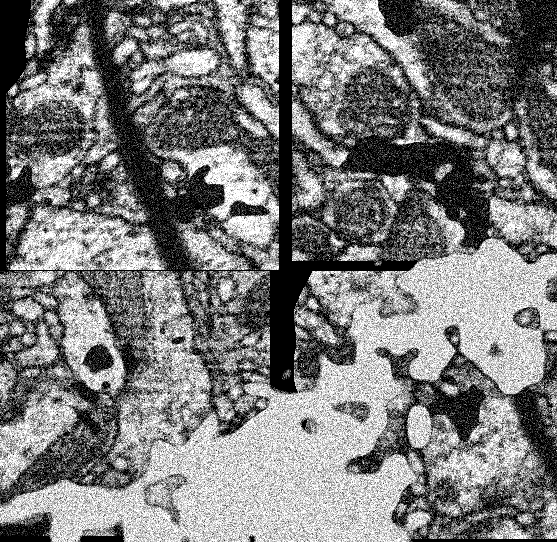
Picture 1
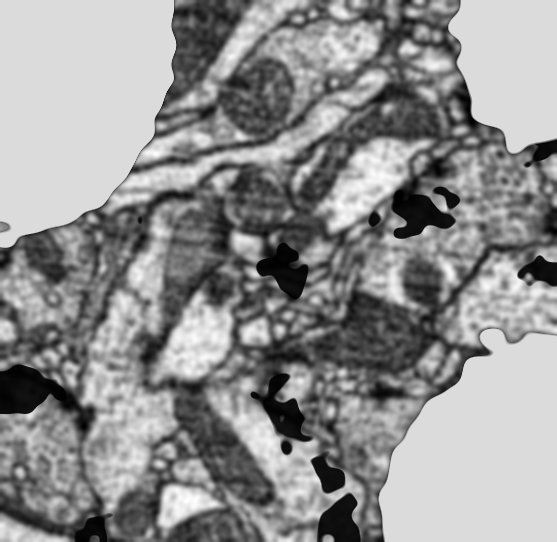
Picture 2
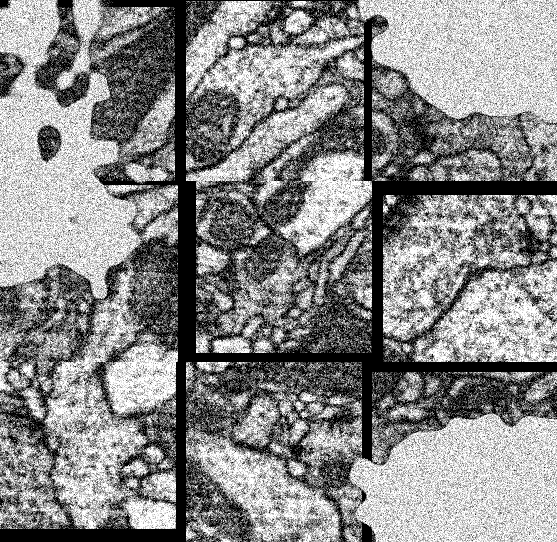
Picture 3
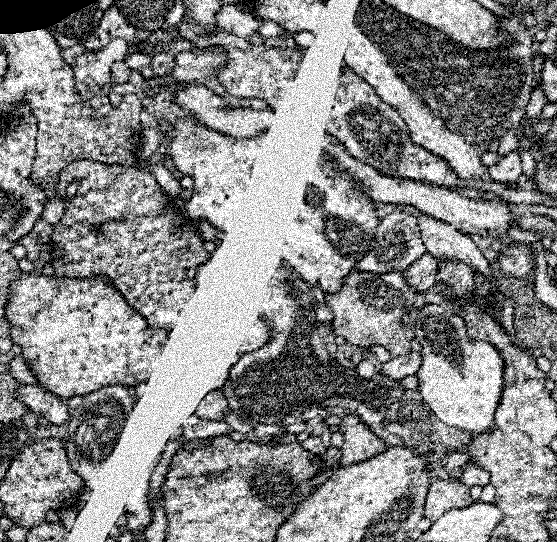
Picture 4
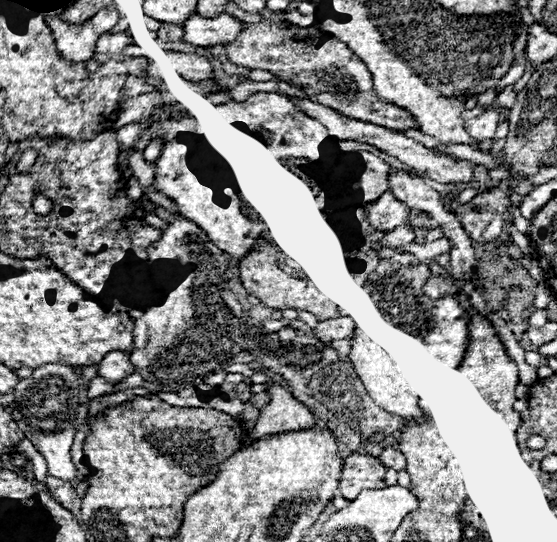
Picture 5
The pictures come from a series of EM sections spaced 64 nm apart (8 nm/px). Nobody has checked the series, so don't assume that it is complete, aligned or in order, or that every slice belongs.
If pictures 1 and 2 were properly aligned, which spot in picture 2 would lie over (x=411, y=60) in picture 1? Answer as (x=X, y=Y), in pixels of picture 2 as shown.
(x=234, y=49)

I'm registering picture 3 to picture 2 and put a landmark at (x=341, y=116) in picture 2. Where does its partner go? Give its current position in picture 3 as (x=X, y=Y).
(x=291, y=138)

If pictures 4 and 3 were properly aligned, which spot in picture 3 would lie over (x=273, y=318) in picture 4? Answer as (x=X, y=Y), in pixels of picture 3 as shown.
(x=360, y=281)

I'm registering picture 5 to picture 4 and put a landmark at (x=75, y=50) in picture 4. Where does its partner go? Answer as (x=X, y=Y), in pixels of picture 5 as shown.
(x=58, y=17)

